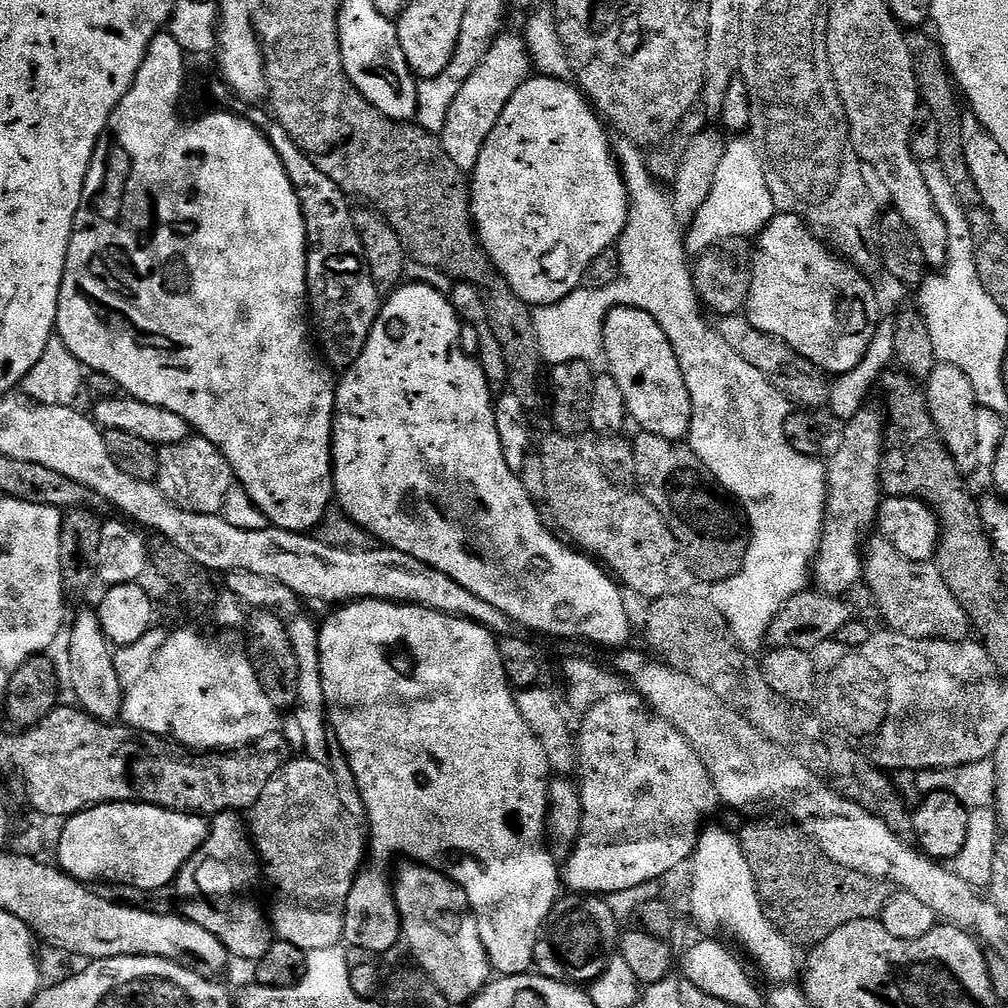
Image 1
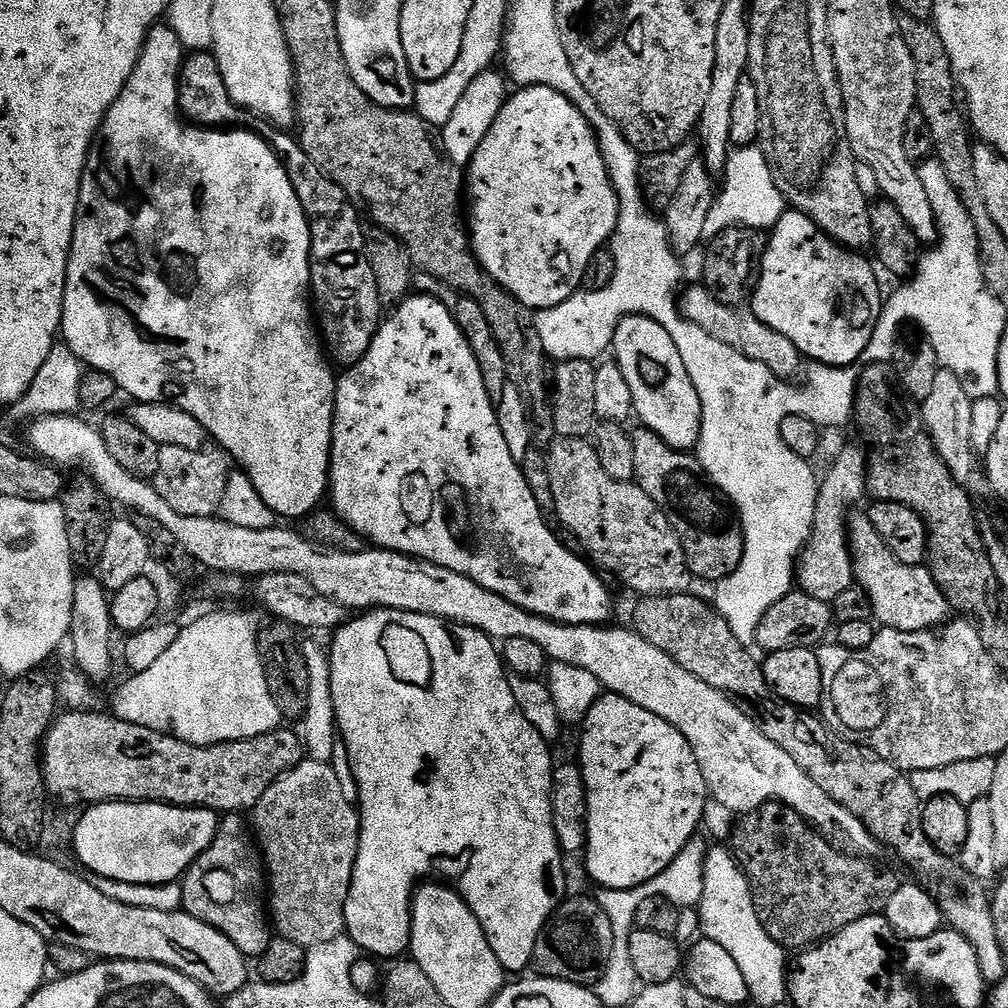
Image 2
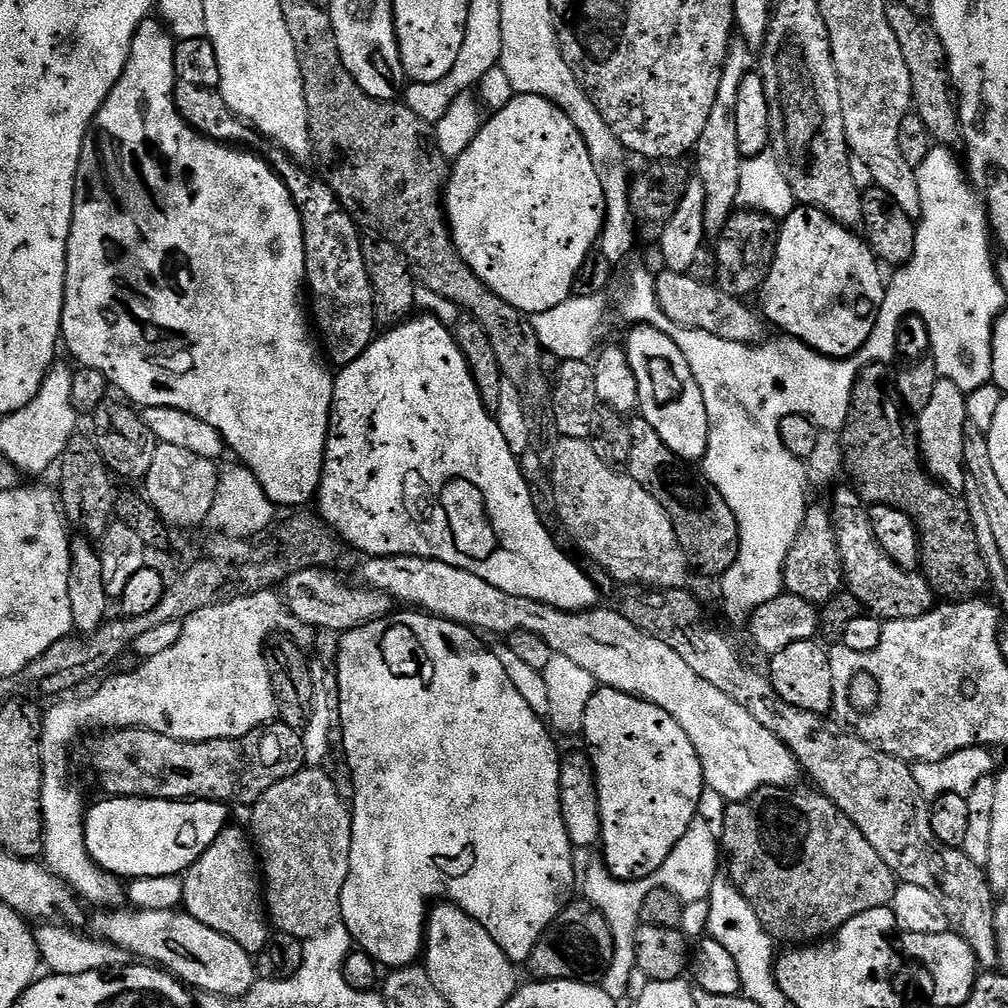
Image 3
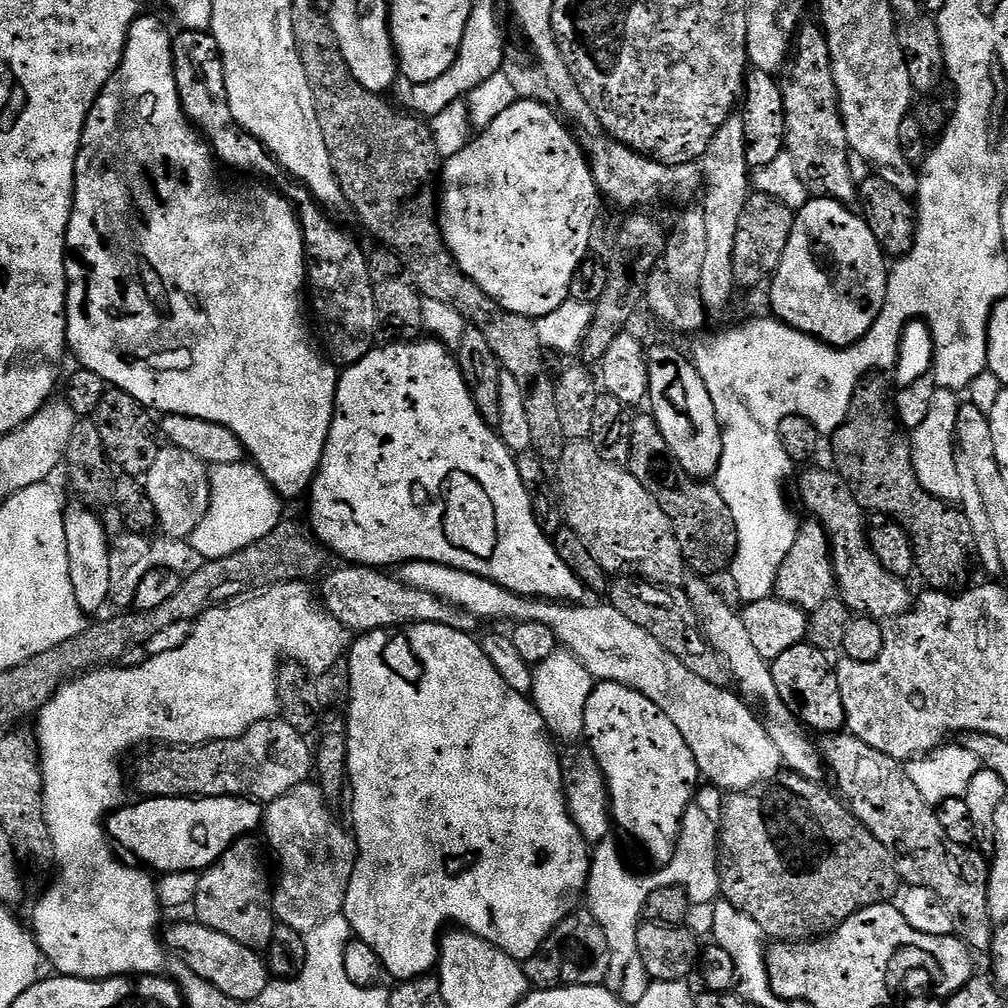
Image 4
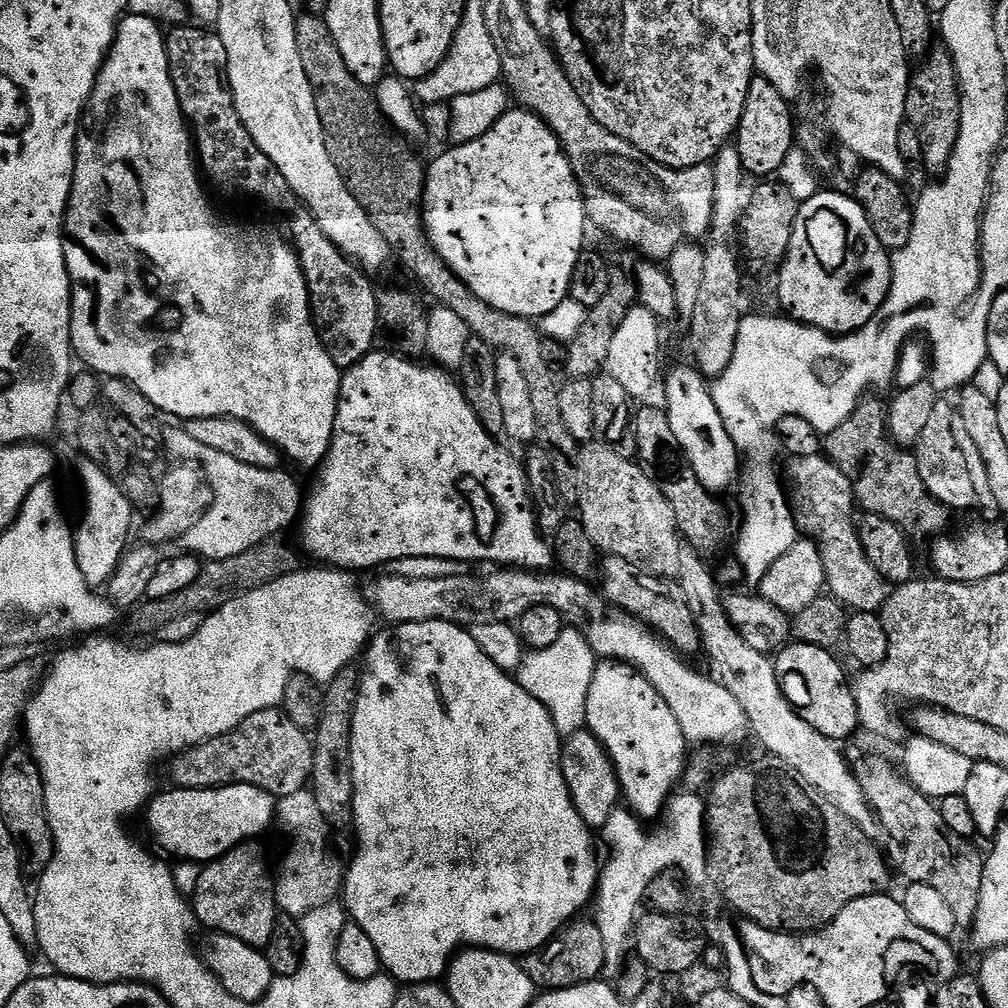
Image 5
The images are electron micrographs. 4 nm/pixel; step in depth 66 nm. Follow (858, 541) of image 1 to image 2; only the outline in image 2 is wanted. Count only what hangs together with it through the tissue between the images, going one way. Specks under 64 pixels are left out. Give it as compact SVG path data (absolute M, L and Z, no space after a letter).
M857 444L846 445L837 454L832 469L822 476L816 489L814 526L800 551L800 559L796 561L795 578L799 591L810 594L810 598L831 602L838 598L838 594L854 586L852 551L848 545L848 517L850 510L855 509L859 505L856 503L868 492L868 452Z

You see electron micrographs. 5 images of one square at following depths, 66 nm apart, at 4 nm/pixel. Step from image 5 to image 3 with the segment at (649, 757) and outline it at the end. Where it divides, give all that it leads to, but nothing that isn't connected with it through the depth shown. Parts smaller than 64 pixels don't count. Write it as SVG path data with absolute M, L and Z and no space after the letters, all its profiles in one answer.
M603 686L597 687L584 711L582 739L585 744L583 747L587 751L588 759L592 761L592 770L596 775L596 789L600 803L600 844L602 849L604 848L602 861L614 879L627 881L644 879L648 875L654 874L666 862L666 858L670 857L671 851L678 846L679 840L686 834L700 812L700 799L703 798L704 792L706 793L706 785L702 774L702 762L694 750L694 742L690 742L690 738L686 738L686 730L682 730L682 726L678 726L678 722L674 722L674 718L670 718L670 714L666 714L666 710L645 700L640 700L637 696Z

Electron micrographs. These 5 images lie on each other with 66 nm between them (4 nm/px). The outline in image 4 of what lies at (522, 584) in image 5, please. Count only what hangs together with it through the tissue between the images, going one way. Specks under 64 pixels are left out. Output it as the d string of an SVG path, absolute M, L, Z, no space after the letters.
M363 566L340 567L344 568L337 572L329 571L323 577L324 585L321 586L319 595L330 615L338 618L338 622L342 622L353 633L363 634L379 628L395 628L406 624L441 624L472 634L482 623L477 613L462 610L434 592L406 586L395 575L387 576L387 571Z

